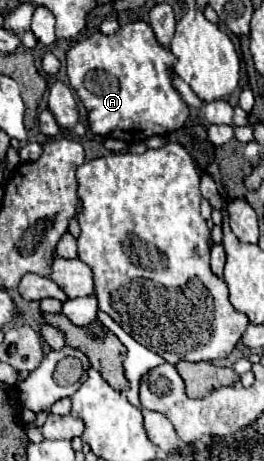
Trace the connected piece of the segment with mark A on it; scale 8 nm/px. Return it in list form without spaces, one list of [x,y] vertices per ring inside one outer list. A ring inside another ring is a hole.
[[[144,21],[124,23],[112,35],[98,31],[66,53],[68,79],[88,111],[92,133],[126,143],[168,135],[186,123],[190,109],[172,85],[174,65],[174,53],[158,43],[152,27]]]

